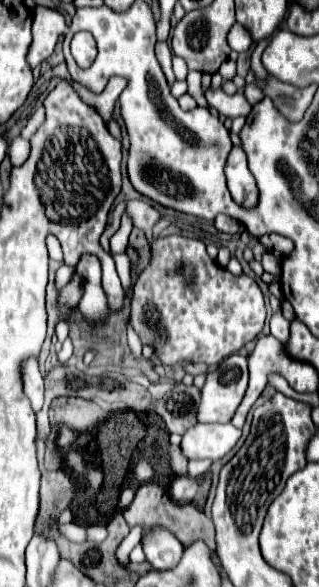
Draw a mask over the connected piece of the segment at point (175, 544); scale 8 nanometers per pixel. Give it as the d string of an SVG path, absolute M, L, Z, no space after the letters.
M153 528L151 534L141 540L141 544L147 560L157 570L171 570L173 566L177 566L185 550L183 544L165 528Z

